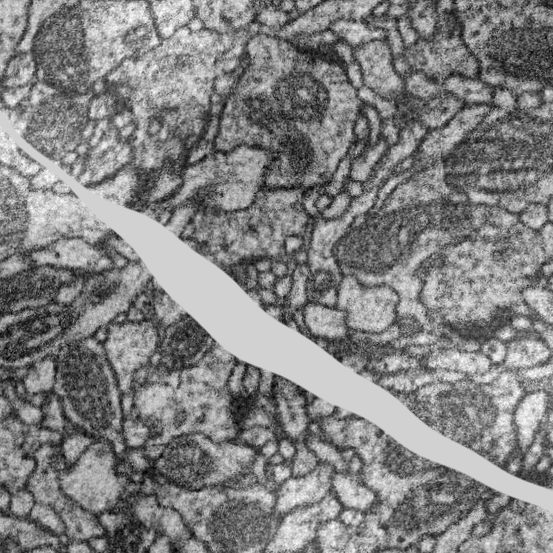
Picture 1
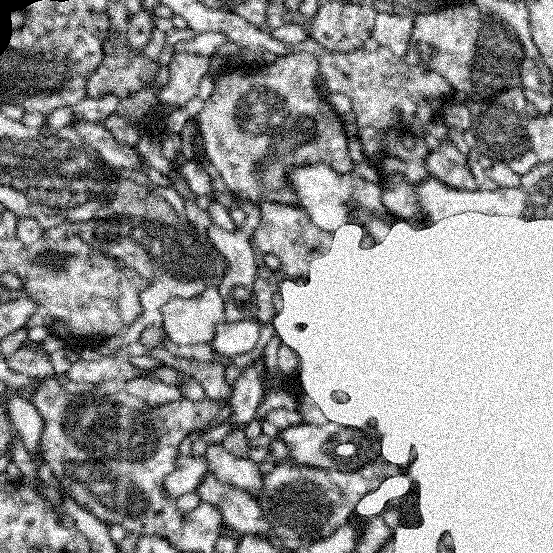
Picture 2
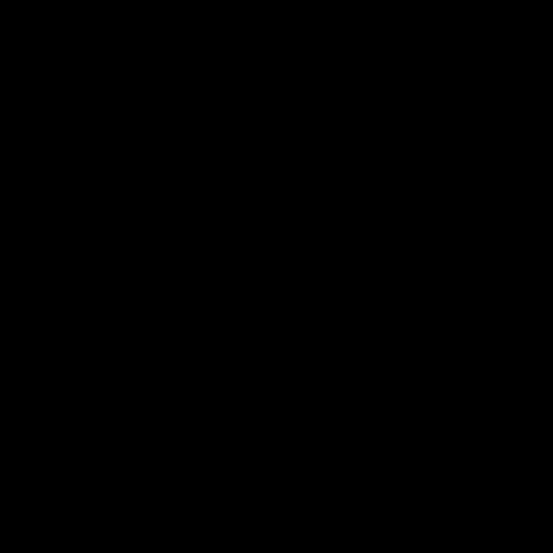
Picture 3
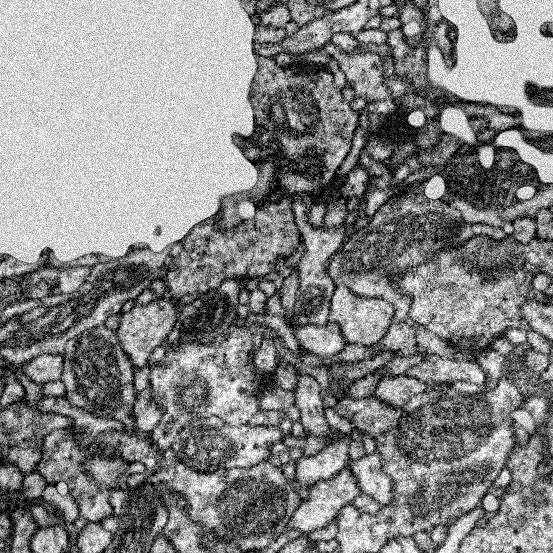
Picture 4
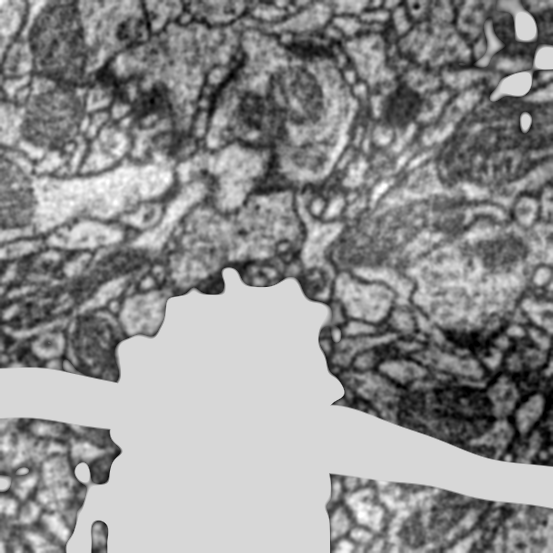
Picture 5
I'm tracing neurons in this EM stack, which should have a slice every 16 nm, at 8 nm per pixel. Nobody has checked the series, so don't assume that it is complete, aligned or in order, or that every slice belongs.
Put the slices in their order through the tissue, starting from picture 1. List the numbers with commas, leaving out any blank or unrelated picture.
1, 2, 5, 4

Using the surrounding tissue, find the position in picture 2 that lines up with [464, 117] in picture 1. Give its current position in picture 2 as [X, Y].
[100, 134]

